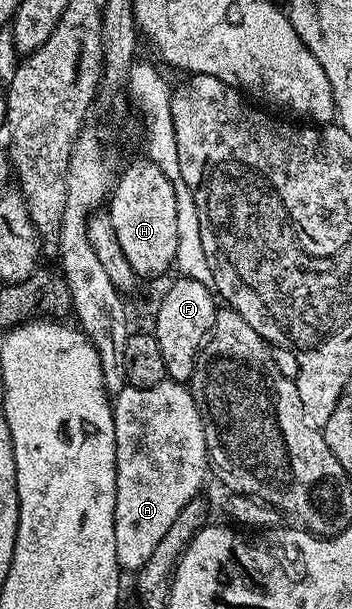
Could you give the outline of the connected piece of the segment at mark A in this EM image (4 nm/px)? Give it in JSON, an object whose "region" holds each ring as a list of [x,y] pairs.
{"region":[[[166,381],[159,385],[151,385],[151,389],[139,389],[138,387],[122,386],[122,391],[112,400],[113,420],[115,421],[115,445],[117,446],[117,488],[115,489],[115,557],[122,572],[136,573],[141,570],[147,561],[151,561],[151,553],[159,545],[159,541],[170,538],[173,526],[181,515],[181,510],[188,508],[193,498],[202,494],[201,486],[205,483],[205,471],[210,470],[209,454],[207,453],[207,441],[205,440],[205,426],[201,420],[201,411],[193,399],[188,386],[183,383]]]}

